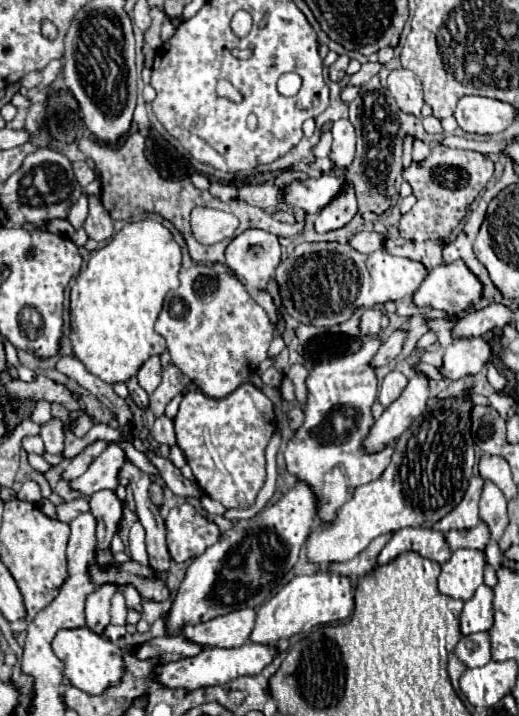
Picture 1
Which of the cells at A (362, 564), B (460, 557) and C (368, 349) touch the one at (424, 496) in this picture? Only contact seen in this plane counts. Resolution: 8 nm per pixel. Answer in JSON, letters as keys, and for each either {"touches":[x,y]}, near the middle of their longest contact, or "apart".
{"A":{"touches":[363,549]},"B":"apart","C":{"touches":[358,486]}}

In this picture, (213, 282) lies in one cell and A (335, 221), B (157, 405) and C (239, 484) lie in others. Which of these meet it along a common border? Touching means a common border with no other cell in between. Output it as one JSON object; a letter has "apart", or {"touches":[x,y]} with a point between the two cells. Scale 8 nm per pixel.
{"A":"apart","B":{"touches":[182,372]},"C":{"touches":[221,397]}}

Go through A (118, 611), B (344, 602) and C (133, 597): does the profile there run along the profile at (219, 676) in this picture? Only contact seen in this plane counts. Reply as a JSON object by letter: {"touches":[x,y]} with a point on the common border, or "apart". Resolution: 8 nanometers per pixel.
{"A":"apart","B":{"touches":[261,643]},"C":"apart"}

